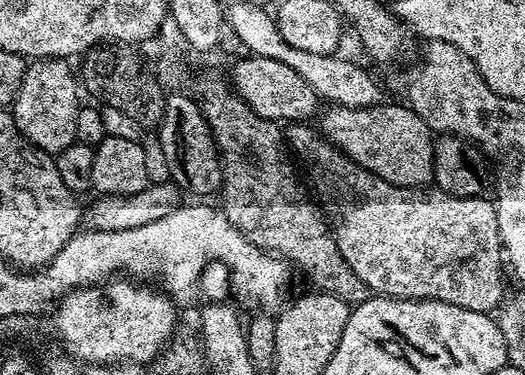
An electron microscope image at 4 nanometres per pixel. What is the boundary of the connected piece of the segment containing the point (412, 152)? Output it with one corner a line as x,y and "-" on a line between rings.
381,102
364,108
355,108
329,103
319,113
318,127
335,148
342,149
366,170
378,174
378,178
400,188
424,186
432,180
434,136
411,107
401,104

